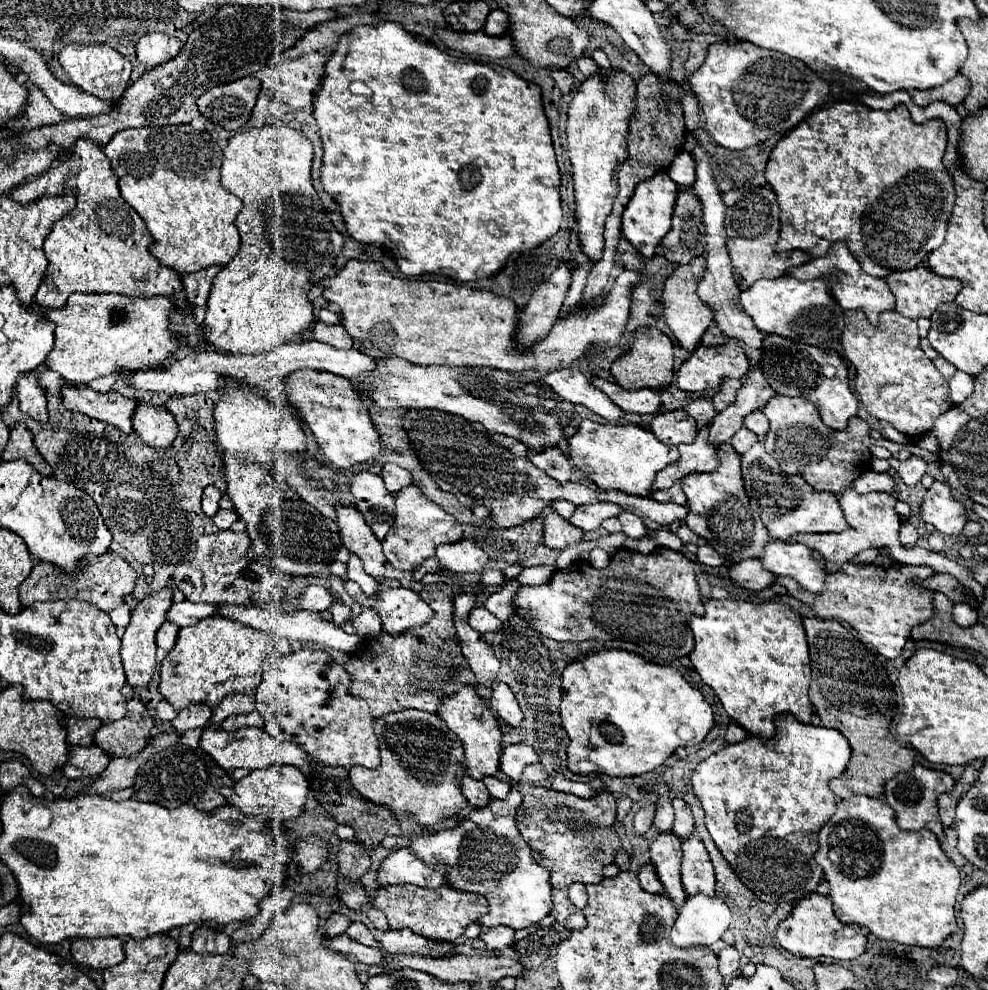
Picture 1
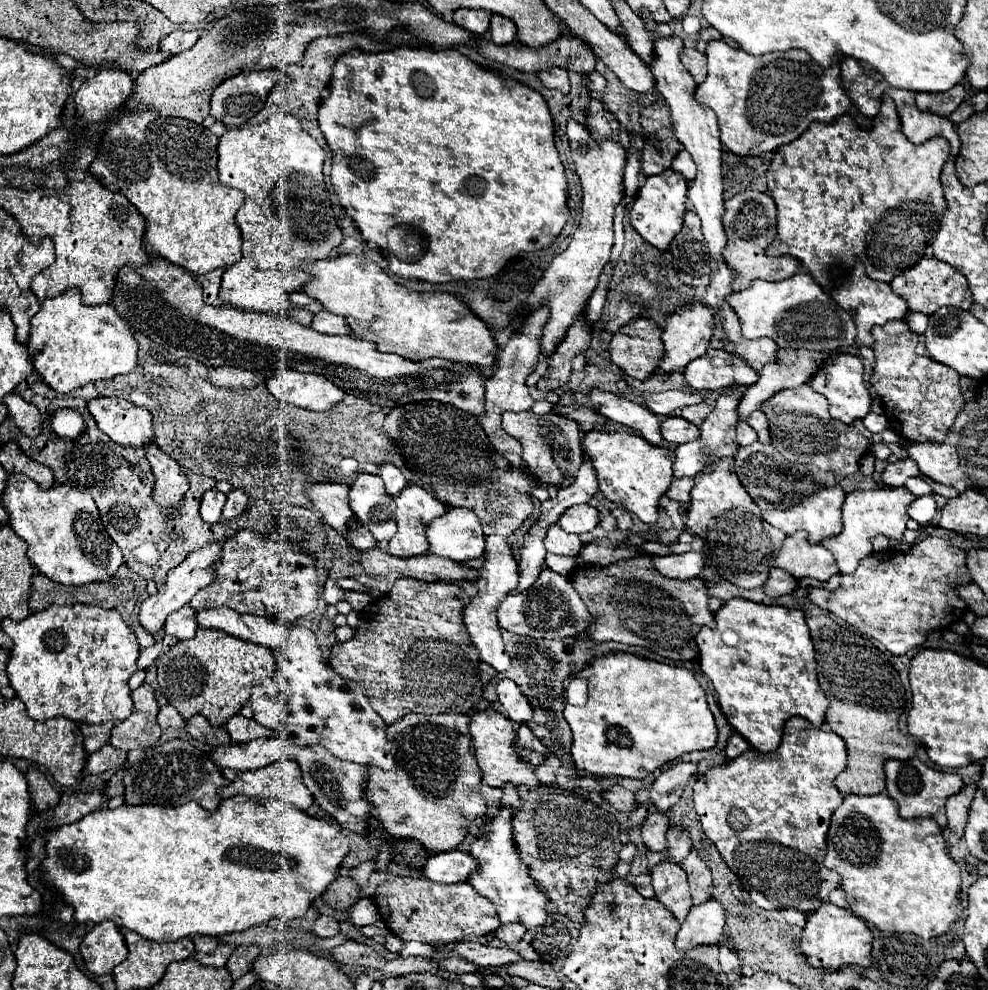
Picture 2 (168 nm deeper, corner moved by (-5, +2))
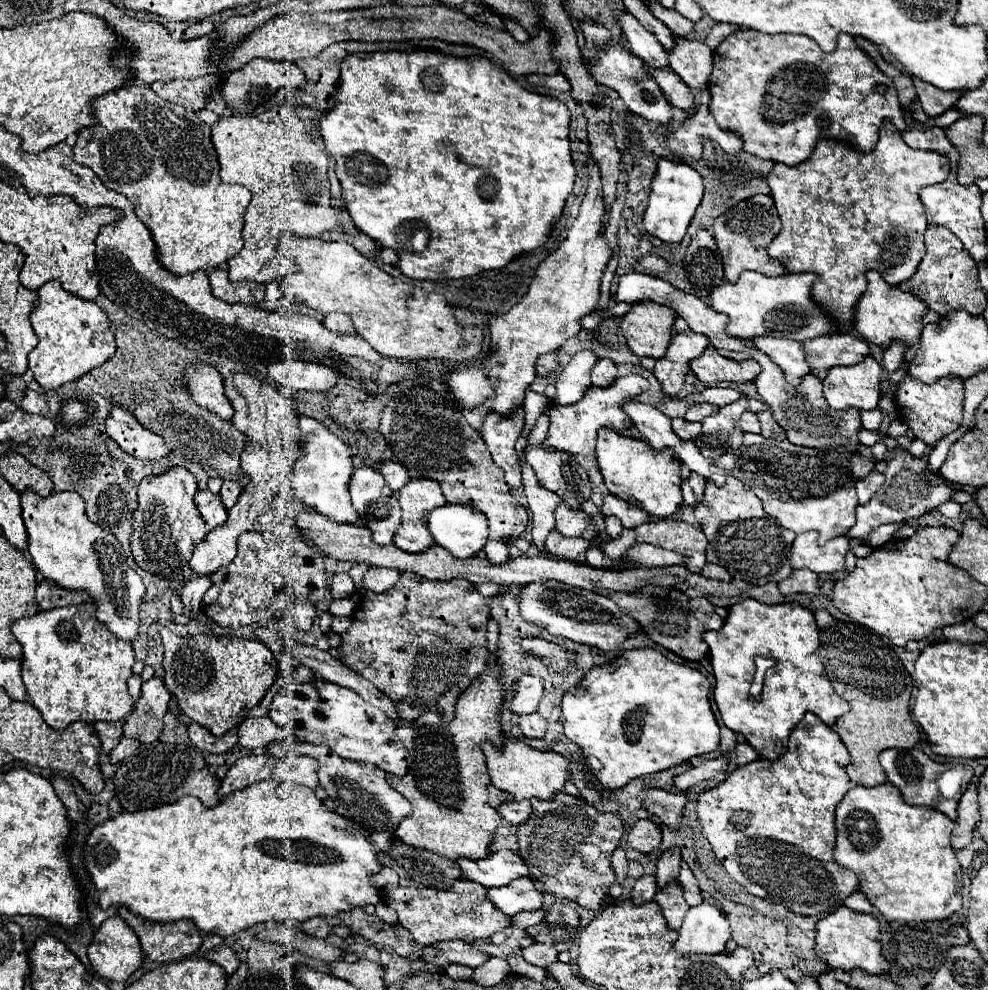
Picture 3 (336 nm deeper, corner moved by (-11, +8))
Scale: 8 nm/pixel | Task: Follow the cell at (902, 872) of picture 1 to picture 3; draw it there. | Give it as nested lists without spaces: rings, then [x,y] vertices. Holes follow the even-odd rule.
[[[884,782],[882,786],[874,788],[854,786],[848,790],[848,794],[836,808],[834,860],[840,866],[850,868],[858,876],[860,892],[866,894],[866,898],[886,920],[904,920],[904,922],[946,920],[948,916],[962,908],[962,896],[958,894],[960,864],[950,846],[952,830],[954,822],[946,814],[934,808],[904,804],[900,790],[892,782]]]

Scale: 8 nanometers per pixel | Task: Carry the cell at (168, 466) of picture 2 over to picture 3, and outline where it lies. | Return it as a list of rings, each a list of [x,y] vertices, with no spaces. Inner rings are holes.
[[[172,468],[168,474],[148,476],[140,482],[136,502],[138,508],[134,512],[136,522],[132,524],[130,550],[136,564],[166,580],[186,580],[192,574],[190,556],[194,552],[194,544],[204,540],[206,524],[202,522],[196,506],[194,494],[198,492],[196,478],[186,468]]]

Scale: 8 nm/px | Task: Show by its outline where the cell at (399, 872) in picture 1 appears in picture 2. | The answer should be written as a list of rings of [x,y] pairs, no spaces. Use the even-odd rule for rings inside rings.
[[[452,850],[430,856],[420,872],[432,882],[454,884],[454,882],[466,882],[470,872],[474,870],[476,870],[476,860],[470,854]]]

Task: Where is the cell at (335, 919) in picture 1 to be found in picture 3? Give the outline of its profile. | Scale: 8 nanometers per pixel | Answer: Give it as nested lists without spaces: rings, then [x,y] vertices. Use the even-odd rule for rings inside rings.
[[[312,918],[312,920],[306,920],[300,924],[300,930],[308,936],[314,936],[314,938],[328,938],[328,934],[332,932],[332,928],[326,924],[324,918]]]

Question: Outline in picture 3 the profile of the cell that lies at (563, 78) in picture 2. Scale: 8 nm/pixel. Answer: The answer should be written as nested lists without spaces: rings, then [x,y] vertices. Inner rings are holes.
[[[530,74],[526,76],[528,82],[536,84],[536,86],[546,86],[546,88],[554,88],[554,90],[562,90],[562,92],[570,92],[570,84],[566,80],[564,74],[554,74],[554,76],[540,76],[540,74]]]

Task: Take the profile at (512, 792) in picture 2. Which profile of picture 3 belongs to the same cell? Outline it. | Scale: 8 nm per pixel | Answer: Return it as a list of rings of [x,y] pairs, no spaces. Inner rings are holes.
[[[522,800],[522,802],[506,802],[502,806],[496,808],[498,814],[508,822],[508,824],[524,824],[524,820],[528,820],[528,816],[532,814],[532,808],[530,808],[530,802],[528,800]]]

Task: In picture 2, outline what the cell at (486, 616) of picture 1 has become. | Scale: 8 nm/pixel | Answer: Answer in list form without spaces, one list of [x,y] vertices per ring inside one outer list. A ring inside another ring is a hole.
[[[552,570],[540,572],[534,586],[522,594],[510,594],[496,610],[498,626],[530,638],[572,638],[582,634],[590,622],[590,614],[568,576],[560,576]]]

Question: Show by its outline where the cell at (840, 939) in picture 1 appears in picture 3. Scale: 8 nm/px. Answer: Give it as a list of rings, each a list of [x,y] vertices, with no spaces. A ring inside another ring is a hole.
[[[840,906],[836,912],[828,914],[818,922],[816,928],[816,952],[820,960],[824,960],[830,968],[840,968],[850,972],[854,968],[866,970],[868,974],[886,974],[888,962],[882,960],[880,946],[880,928],[878,918],[874,914],[860,914],[846,906]]]

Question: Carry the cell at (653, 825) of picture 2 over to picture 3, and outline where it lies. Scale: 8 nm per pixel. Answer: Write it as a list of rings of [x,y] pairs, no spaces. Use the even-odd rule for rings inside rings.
[[[638,820],[628,834],[628,846],[642,854],[654,852],[660,846],[660,842],[662,842],[660,828],[650,820]]]

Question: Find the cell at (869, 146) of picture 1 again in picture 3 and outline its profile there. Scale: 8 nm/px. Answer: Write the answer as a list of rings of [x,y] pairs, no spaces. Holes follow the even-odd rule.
[[[888,120],[880,128],[876,148],[868,154],[856,152],[844,142],[820,140],[808,160],[798,166],[774,164],[766,178],[770,196],[782,220],[782,230],[768,244],[768,254],[780,260],[780,264],[792,274],[814,272],[818,276],[818,282],[812,286],[814,302],[830,320],[836,322],[840,330],[850,330],[854,322],[854,308],[867,288],[865,274],[868,270],[878,270],[882,278],[894,286],[916,274],[916,268],[926,252],[924,232],[928,226],[918,190],[928,184],[944,182],[948,172],[950,166],[944,156],[928,150],[912,150],[904,144],[902,134]]]

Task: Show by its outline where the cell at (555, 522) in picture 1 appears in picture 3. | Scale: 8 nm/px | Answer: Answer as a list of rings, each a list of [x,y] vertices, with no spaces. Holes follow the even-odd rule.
[[[552,530],[548,534],[548,538],[544,540],[544,548],[550,556],[584,562],[584,556],[586,556],[586,550],[590,548],[590,542],[582,540],[582,538],[566,538],[566,536],[560,536],[556,530]]]

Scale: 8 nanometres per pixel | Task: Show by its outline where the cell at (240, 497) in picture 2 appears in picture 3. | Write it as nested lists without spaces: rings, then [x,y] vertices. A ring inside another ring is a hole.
[[[226,480],[226,482],[222,484],[220,500],[222,500],[222,504],[224,504],[224,508],[226,508],[226,510],[230,510],[230,508],[236,504],[236,500],[238,500],[240,492],[242,492],[242,486],[240,486],[240,484],[236,484],[236,482],[232,482],[232,480]]]

